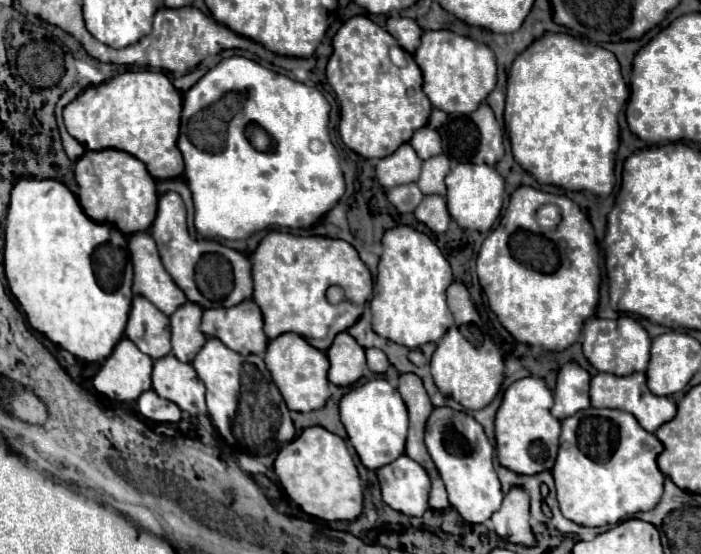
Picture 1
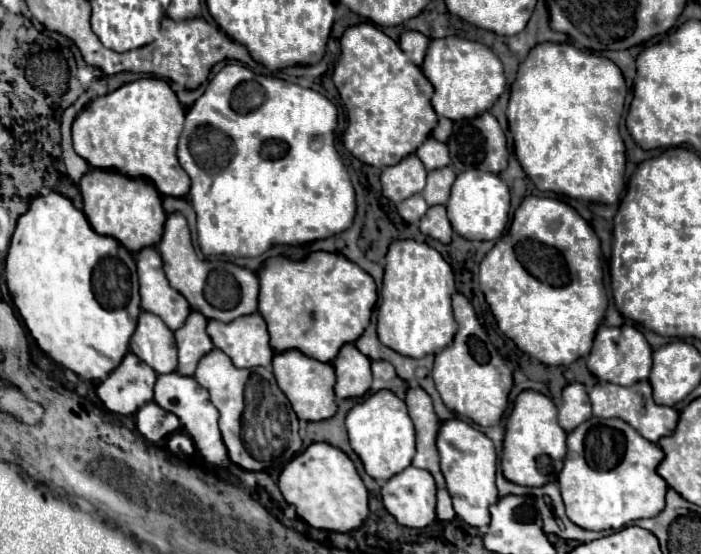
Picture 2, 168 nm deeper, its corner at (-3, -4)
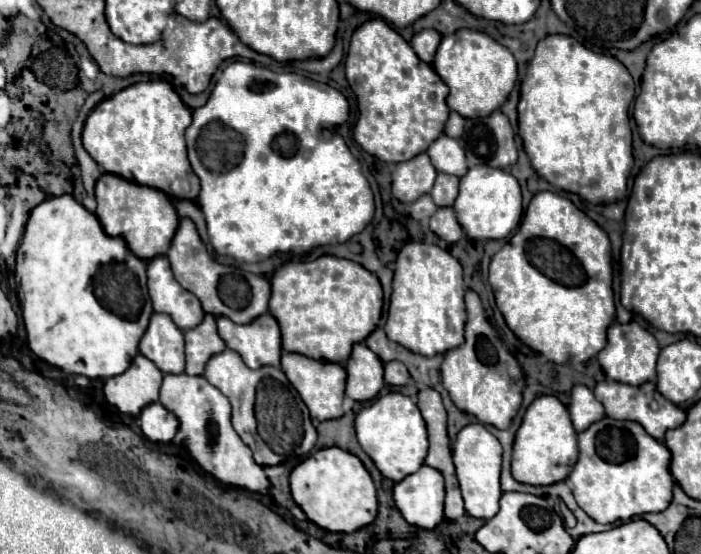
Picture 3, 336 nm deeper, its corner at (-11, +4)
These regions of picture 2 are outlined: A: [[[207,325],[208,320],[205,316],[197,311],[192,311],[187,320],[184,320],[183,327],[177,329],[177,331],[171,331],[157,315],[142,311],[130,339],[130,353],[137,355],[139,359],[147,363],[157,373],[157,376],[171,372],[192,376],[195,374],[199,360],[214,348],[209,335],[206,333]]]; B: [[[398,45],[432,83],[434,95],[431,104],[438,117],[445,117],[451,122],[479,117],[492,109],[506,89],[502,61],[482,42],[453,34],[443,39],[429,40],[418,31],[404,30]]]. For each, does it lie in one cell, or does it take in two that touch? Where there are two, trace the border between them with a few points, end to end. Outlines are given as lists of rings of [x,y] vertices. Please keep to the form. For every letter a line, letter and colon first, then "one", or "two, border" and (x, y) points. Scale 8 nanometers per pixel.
A: two, border (174, 331), (173, 336), (177, 350), (176, 371)
B: two, border (430, 40), (424, 54), (421, 67)

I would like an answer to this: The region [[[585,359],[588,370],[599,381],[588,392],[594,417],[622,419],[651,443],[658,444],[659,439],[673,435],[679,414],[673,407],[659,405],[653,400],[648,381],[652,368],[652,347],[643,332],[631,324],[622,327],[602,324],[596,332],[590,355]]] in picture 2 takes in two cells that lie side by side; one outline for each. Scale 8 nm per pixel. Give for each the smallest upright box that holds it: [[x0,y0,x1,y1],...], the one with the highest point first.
[[586,324,652,387],[588,380,679,444]]

